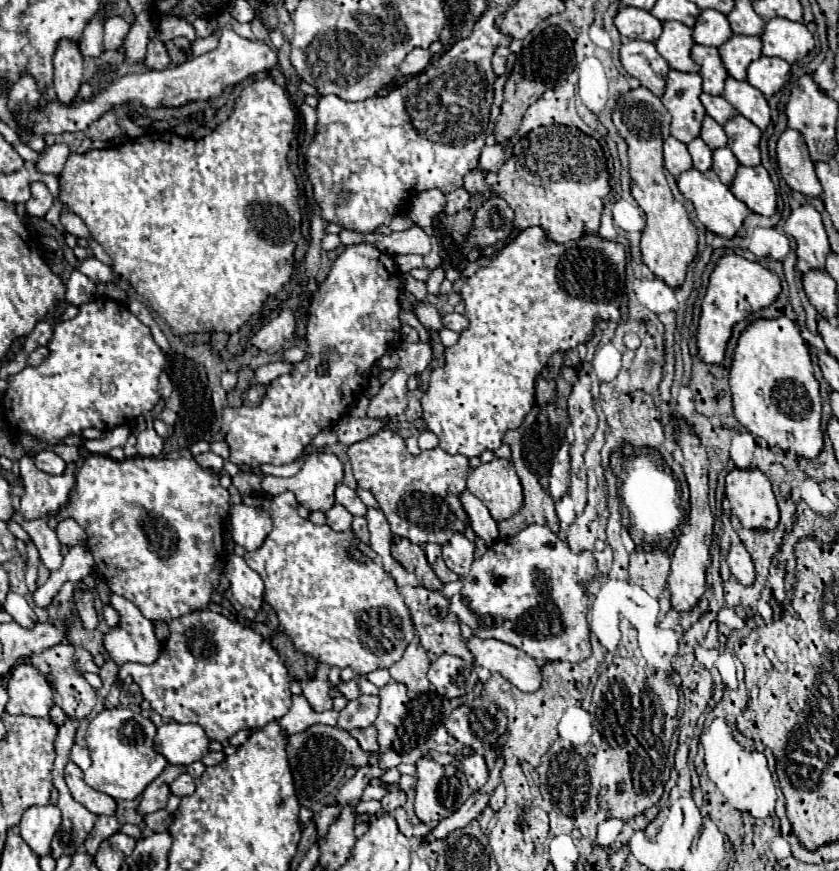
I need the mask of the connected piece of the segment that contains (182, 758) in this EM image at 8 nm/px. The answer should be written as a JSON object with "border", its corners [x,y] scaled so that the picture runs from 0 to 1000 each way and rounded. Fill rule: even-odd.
{"border":[[[200,829],[186,838],[184,859],[198,868],[200,877],[224,879],[248,863],[248,845],[236,831]]]}

